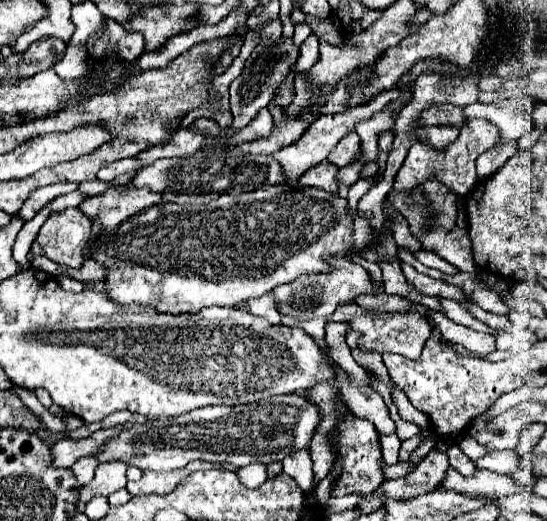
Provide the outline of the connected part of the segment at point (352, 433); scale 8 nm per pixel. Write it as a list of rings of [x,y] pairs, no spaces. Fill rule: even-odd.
[[[348,414],[338,424],[338,452],[344,456],[344,470],[340,474],[340,480],[334,484],[332,496],[344,496],[344,494],[370,494],[384,482],[384,460],[382,460],[382,448],[380,448],[380,436],[374,430],[374,424],[368,420],[362,420],[354,414]]]

